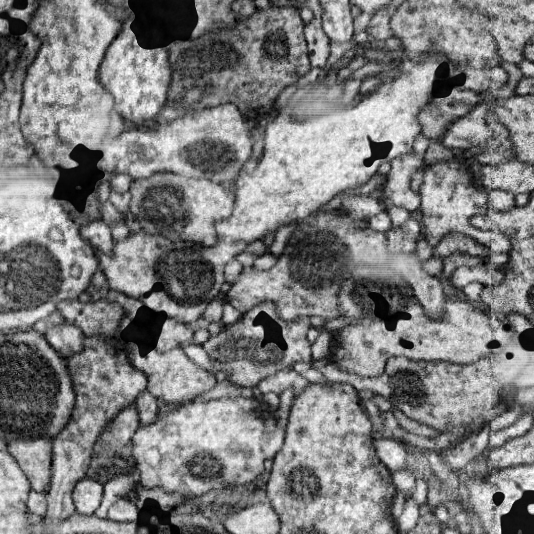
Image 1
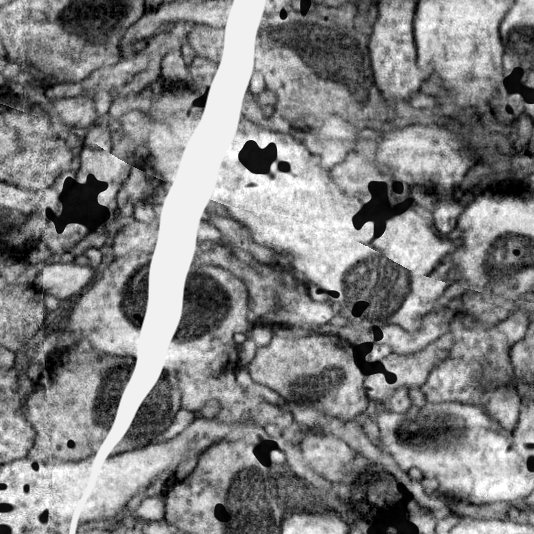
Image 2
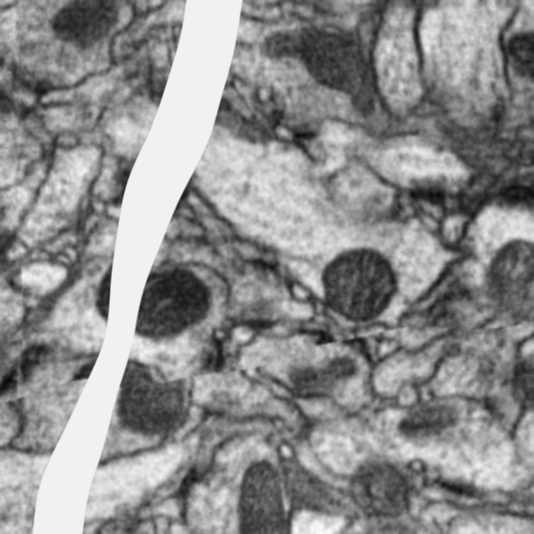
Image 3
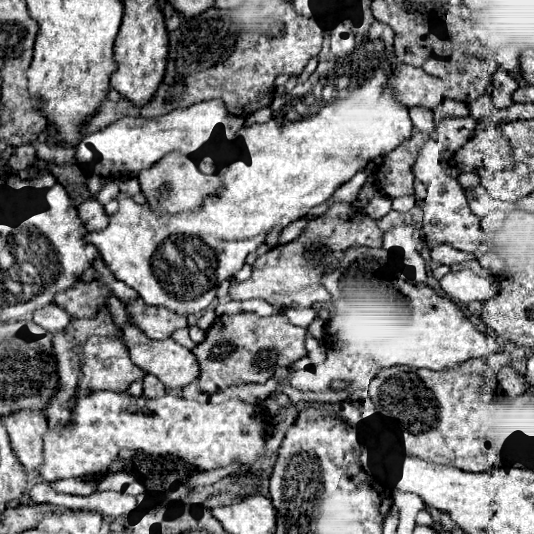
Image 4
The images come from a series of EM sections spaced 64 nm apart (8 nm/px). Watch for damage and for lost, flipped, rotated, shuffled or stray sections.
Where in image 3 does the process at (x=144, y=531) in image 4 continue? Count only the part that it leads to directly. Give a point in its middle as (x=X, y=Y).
(x=358, y=527)

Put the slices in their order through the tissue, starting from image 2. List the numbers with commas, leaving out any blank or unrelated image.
2, 3, 4, 1

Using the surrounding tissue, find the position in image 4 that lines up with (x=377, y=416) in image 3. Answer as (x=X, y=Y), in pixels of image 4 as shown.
(x=184, y=404)

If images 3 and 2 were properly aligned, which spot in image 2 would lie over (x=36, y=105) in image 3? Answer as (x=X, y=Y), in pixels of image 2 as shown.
(x=42, y=99)

